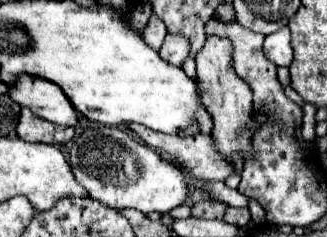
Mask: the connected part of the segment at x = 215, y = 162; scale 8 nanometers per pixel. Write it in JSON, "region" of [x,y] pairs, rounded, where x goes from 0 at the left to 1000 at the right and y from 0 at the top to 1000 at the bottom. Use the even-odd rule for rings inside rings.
{"region":[[[416,540],[422,574],[489,650],[526,667],[538,692],[563,700],[563,717],[606,751],[606,759],[691,759],[716,709],[703,684],[691,684],[654,624],[654,599],[630,565],[593,565],[593,574],[514,574],[483,565],[459,540]]]}

